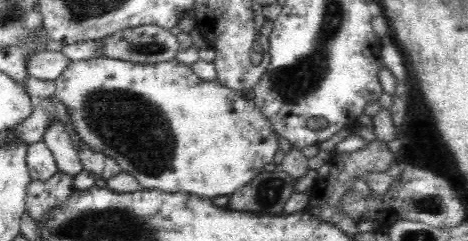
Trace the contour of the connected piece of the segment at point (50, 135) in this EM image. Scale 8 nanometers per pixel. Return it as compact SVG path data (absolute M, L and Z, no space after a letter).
M68 118L63 120L53 120L45 134L43 134L42 141L51 149L53 158L57 163L57 168L62 174L74 178L81 172L83 165L81 164L78 152L73 146L73 142L69 139L69 135L64 128L64 123Z

